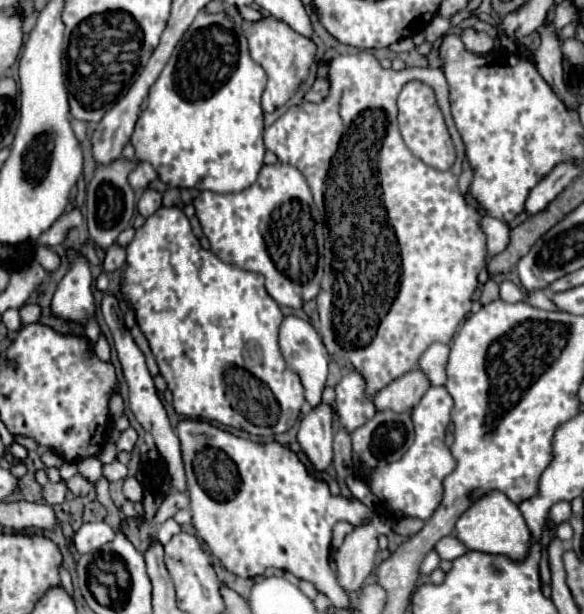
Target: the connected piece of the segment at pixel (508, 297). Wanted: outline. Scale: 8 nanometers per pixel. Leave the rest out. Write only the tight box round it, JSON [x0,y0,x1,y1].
[499,281,525,303]

